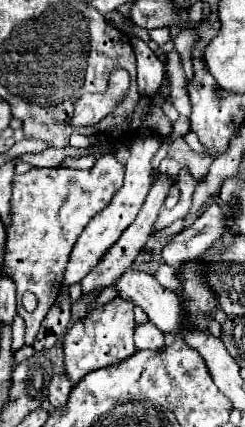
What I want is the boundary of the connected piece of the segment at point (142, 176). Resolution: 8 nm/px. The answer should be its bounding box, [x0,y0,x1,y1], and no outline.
[64,134,160,284]

